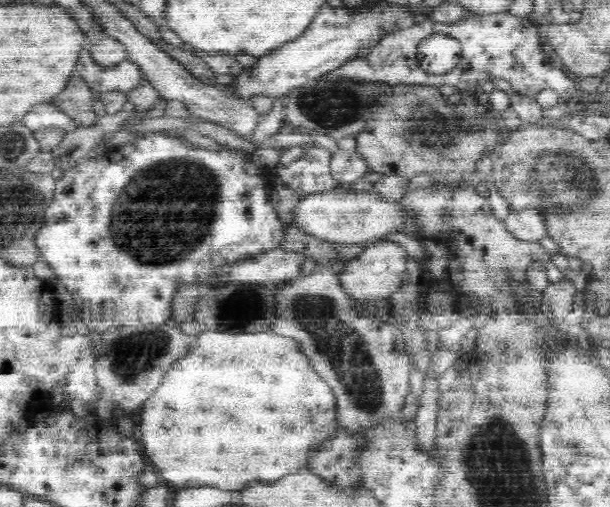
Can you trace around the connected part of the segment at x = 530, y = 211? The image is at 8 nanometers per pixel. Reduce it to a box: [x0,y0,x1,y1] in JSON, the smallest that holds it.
[503,205,548,241]

